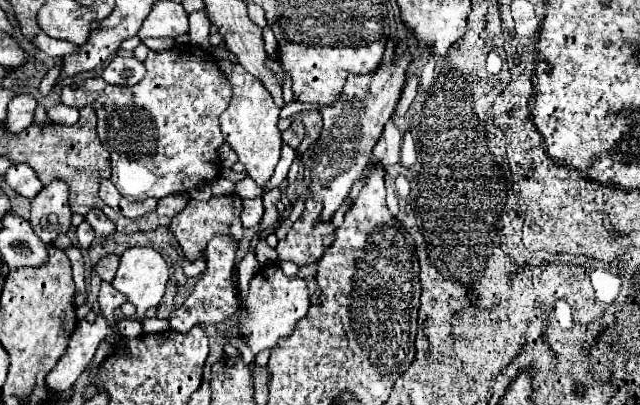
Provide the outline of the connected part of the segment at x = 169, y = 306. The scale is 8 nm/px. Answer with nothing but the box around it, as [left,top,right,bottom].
[157,285,177,319]

